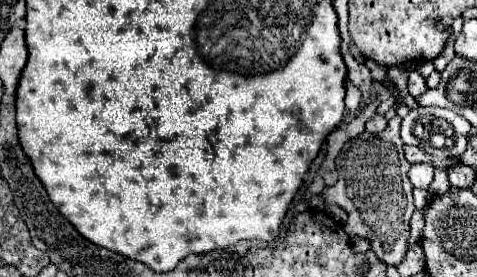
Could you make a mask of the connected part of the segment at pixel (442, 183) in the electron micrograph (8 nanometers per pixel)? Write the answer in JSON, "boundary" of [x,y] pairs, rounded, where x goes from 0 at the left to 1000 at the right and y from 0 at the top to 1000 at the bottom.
{"boundary":[[[910,614],[910,650],[906,650],[901,679],[897,679],[901,700],[910,700],[910,708],[914,708],[914,700],[927,700],[927,693],[939,686],[939,679],[943,679],[943,664],[935,657],[935,621],[931,621],[931,614],[927,614],[927,621],[922,621],[922,614]]]}

